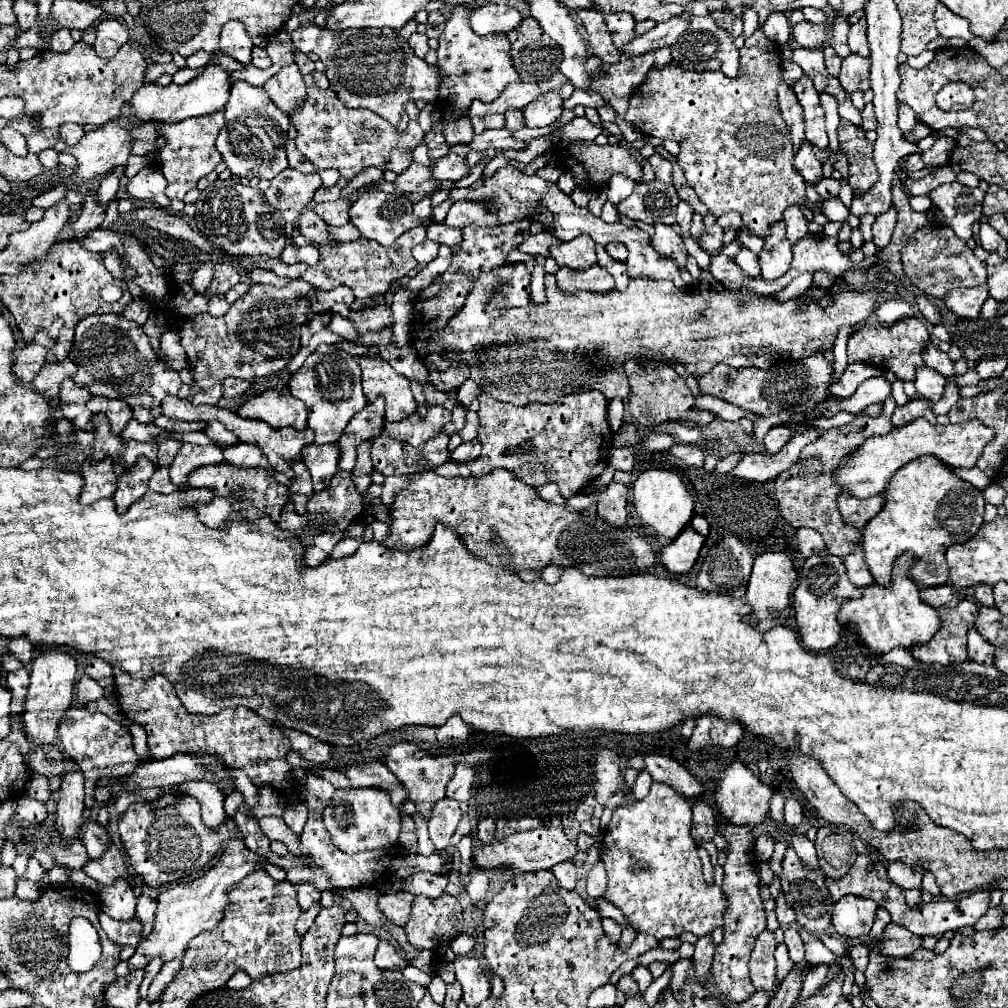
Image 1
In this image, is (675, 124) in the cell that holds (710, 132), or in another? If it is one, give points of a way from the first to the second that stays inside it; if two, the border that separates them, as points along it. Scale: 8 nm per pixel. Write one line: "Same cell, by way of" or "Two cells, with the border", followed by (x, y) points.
Same cell, by way of (693, 130)

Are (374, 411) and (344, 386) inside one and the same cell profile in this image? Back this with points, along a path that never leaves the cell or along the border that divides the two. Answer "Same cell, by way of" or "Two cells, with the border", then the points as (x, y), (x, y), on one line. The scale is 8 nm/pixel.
Two cells, with the border (337, 444), (349, 421), (358, 412), (361, 412), (367, 406), (367, 403)

